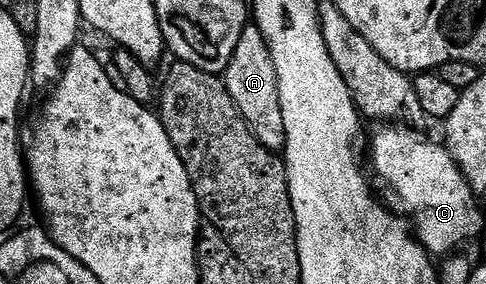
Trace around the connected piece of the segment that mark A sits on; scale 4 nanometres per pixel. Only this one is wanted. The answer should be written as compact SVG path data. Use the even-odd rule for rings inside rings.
M248 24L240 32L235 47L229 50L225 67L225 81L229 96L233 96L233 104L237 104L237 108L247 122L247 127L253 132L253 136L265 148L276 152L282 151L287 145L287 137L285 136L285 119L281 116L277 68L267 47L265 36L258 26Z

